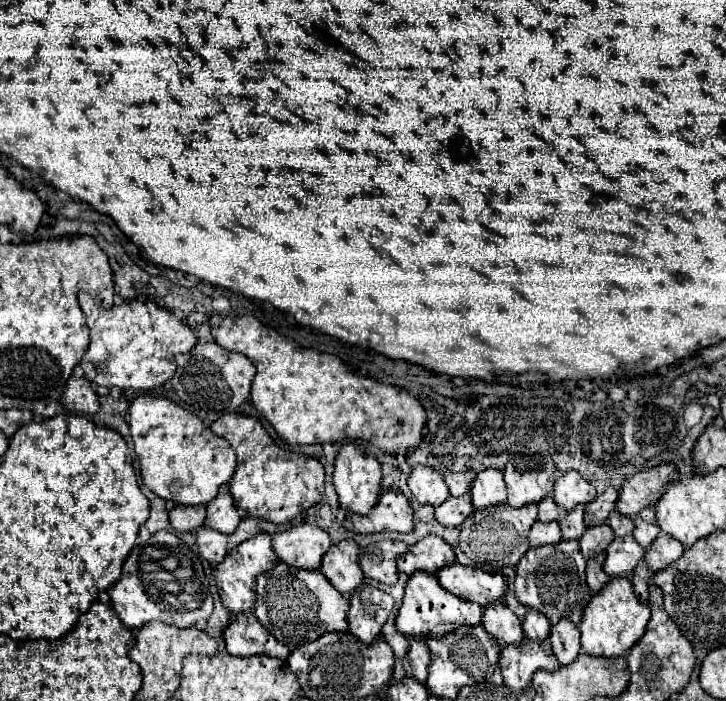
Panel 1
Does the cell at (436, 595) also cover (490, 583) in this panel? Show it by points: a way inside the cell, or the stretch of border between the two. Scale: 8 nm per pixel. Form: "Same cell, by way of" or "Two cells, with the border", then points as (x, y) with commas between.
Two cells, with the border (435, 573), (440, 584), (448, 592), (458, 595), (458, 598), (463, 599), (463, 601), (480, 605), (483, 609)

